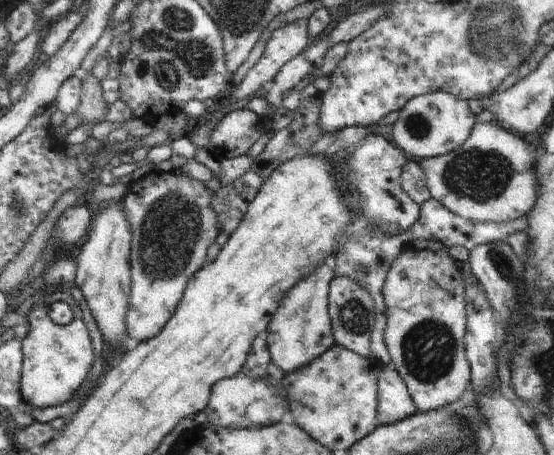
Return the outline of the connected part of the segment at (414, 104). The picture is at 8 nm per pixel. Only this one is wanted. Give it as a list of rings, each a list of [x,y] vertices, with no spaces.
[[[434,92],[413,97],[399,109],[398,120],[392,127],[392,139],[403,151],[422,159],[444,155],[460,147],[470,137],[478,121],[466,100],[448,92]]]

